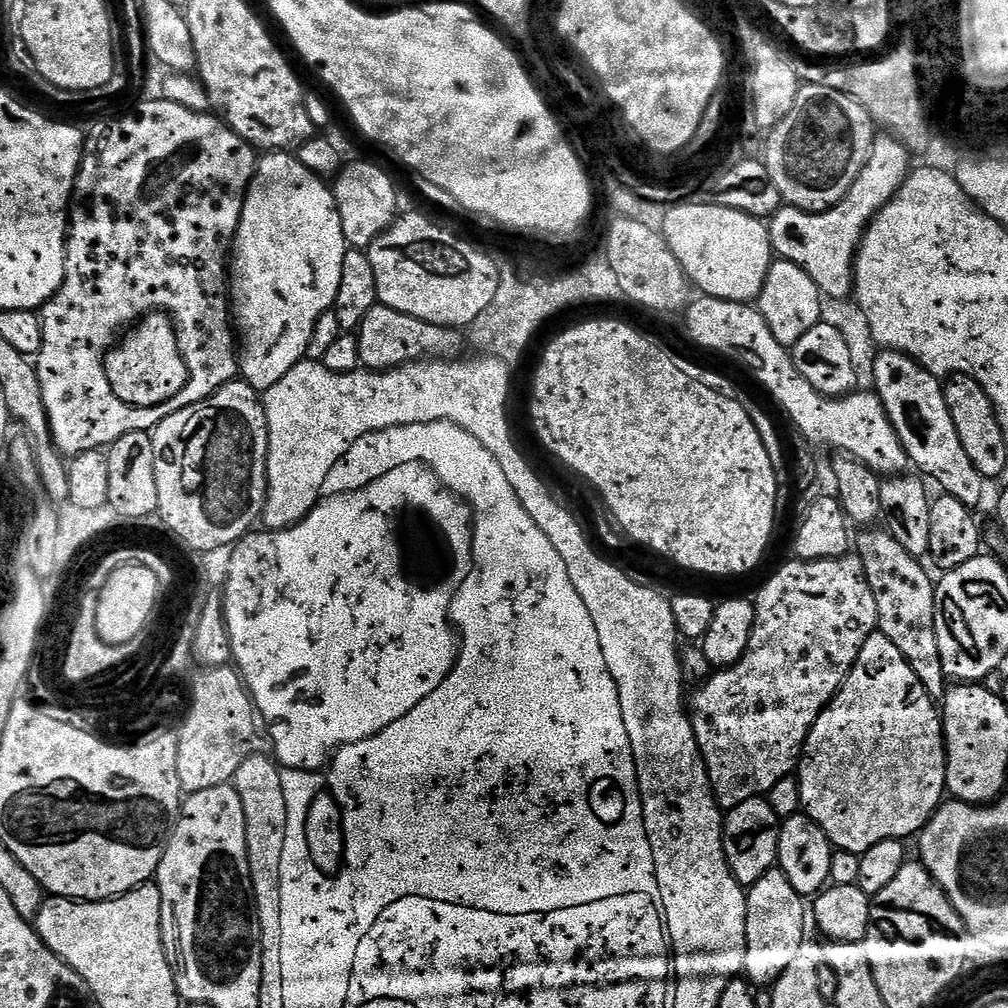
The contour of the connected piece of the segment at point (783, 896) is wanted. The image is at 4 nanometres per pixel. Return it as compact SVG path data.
M779 867L771 868L758 882L754 882L747 889L748 901L746 902L746 962L743 975L753 985L771 986L776 979L790 966L790 962L801 959L804 948L804 916L806 920L806 900L790 886L790 878L780 871Z

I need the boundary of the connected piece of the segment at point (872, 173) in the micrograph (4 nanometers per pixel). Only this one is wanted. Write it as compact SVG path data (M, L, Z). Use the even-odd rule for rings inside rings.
M877 135L868 161L845 196L822 212L805 212L803 208L782 206L767 221L772 251L779 259L794 262L818 286L821 297L844 300L854 292L856 251L864 241L864 231L884 207L898 194L907 178L909 149L895 135Z

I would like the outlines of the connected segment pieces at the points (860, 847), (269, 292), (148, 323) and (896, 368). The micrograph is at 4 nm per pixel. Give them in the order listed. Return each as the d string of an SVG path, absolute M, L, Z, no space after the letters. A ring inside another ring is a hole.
M877 630L870 634L870 638L866 638L850 674L844 679L844 685L836 691L835 698L825 706L822 714L818 714L818 722L814 722L814 726L804 743L804 751L800 753L798 779L803 811L828 835L828 841L832 843L833 849L841 852L859 854L870 850L870 846L878 846L878 842L904 840L912 835L912 837L915 837L945 799L944 726L941 713L938 711L937 701L932 699L932 696L926 690L926 686L922 686L922 682L918 682L918 674L914 674L914 670L910 670L910 662L906 662L906 658L902 658L898 646L894 646L894 642L890 642L890 638L886 638L886 634Z
M272 150L268 156L256 165L256 174L252 178L252 185L248 188L248 196L244 199L244 213L240 219L240 230L235 240L232 241L230 253L230 304L234 309L234 324L238 329L238 359L240 361L239 375L245 384L263 394L274 382L286 378L290 370L308 355L310 338L314 334L314 326L322 314L333 311L336 295L338 294L338 282L342 282L342 258L348 253L348 243L342 234L342 218L336 209L336 197L333 189L320 177L315 176L291 151Z
M149 313L118 345L109 349L104 365L111 389L122 401L139 408L165 404L185 388L188 367L180 348L175 324L167 313Z
M880 350L877 353L876 361L872 364L873 385L871 384L871 387L886 410L886 414L906 450L911 467L917 473L927 477L933 485L936 483L943 495L958 498L958 502L965 504L969 510L976 510L976 507L984 500L986 481L982 474L978 474L978 470L974 470L974 462L970 462L970 457L966 455L966 450L958 438L958 430L954 430L954 418L950 418L950 410L946 406L941 377L930 374L918 361L911 360L905 352Z

